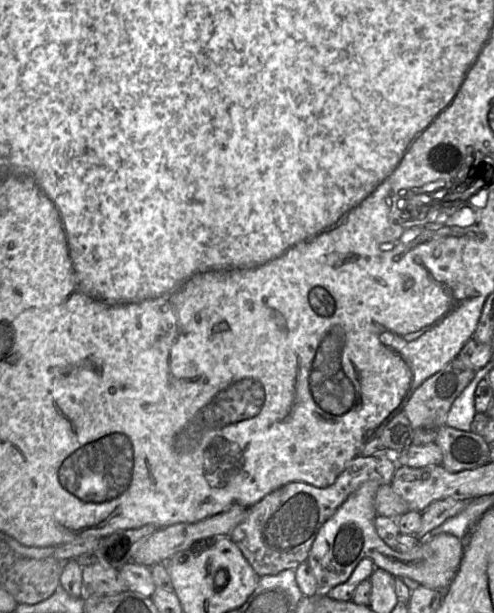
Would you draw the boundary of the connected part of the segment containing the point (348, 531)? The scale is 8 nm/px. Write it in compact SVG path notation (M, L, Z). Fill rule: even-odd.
M374 480L363 483L319 529L307 558L318 585L318 593L326 593L346 582L364 558L372 560L376 568L387 571L395 578L408 577L419 585L446 590L461 563L463 541L454 535L441 533L419 541L409 552L392 550L380 539L374 526L377 517L375 495L379 487L379 482Z

